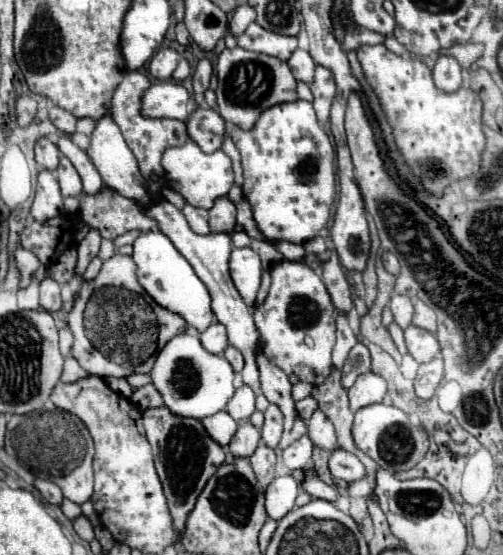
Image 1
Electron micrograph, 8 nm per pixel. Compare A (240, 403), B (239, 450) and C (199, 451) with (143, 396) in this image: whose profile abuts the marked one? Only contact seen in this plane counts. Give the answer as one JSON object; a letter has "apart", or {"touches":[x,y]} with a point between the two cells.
{"A":"apart","B":"apart","C":{"touches":[153,407]}}

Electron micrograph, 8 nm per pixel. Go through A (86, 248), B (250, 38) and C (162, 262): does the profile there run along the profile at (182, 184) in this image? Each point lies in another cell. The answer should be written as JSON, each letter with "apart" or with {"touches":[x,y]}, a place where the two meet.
{"A":"apart","B":"apart","C":"apart"}

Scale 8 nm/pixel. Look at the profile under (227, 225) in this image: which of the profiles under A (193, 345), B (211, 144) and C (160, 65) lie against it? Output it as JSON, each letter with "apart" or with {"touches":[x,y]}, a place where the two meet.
{"A":"apart","B":"apart","C":"apart"}

